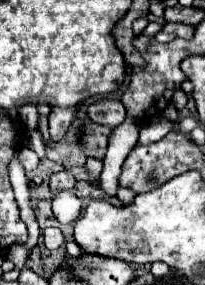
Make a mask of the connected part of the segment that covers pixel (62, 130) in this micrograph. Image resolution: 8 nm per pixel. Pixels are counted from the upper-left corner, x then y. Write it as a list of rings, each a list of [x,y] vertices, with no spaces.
[[[52,108],[48,116],[48,126],[50,126],[50,138],[54,142],[60,142],[66,136],[66,132],[70,130],[70,124],[76,118],[76,110],[78,108]]]

